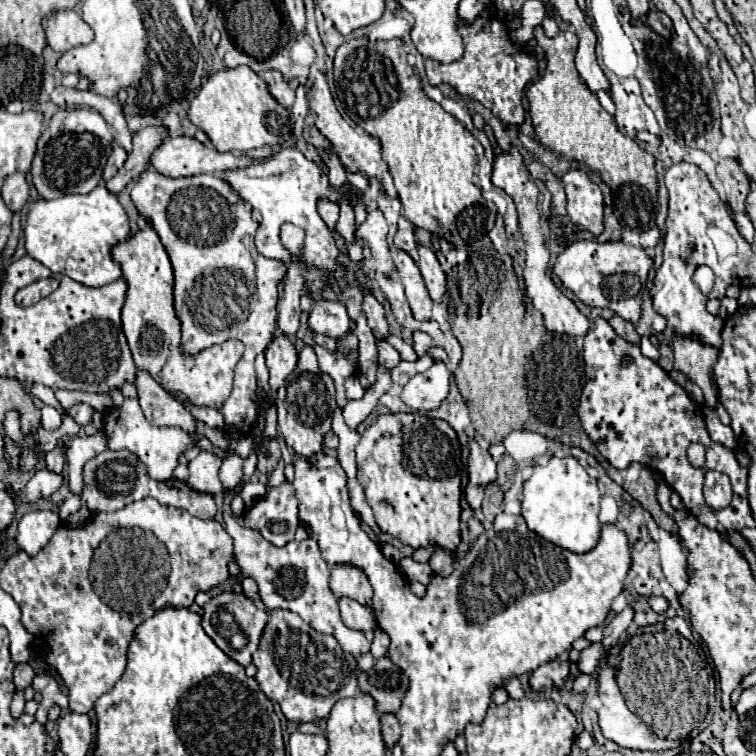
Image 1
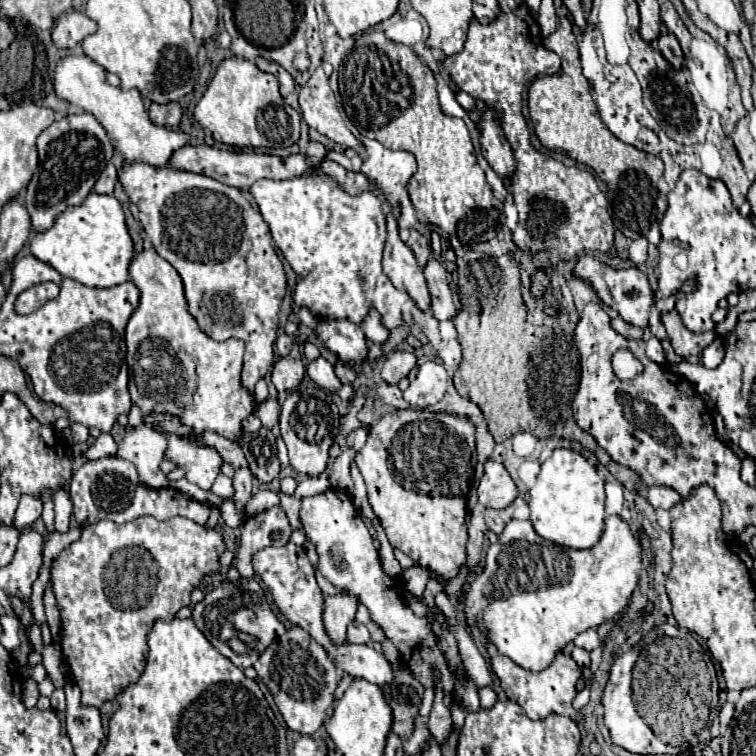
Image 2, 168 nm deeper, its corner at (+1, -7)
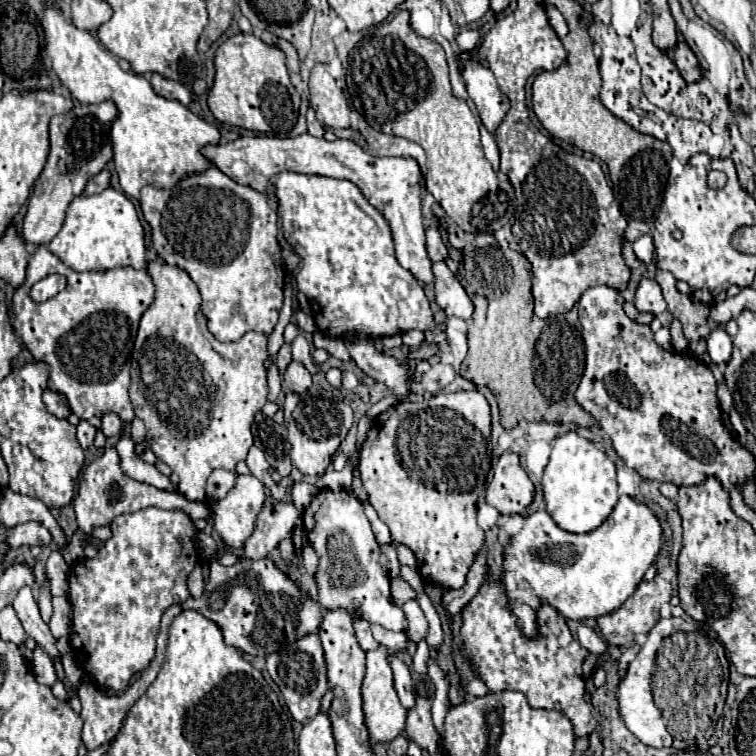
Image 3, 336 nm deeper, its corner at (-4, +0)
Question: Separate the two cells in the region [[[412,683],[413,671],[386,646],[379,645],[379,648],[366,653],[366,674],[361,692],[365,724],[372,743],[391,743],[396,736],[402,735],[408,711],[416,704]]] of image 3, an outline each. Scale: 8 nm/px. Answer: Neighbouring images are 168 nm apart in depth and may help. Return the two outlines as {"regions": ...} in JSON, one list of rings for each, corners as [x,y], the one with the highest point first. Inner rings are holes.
{"regions":[[[[380,646],[366,653],[366,674],[362,682],[363,712],[365,724],[372,743],[391,743],[396,736],[402,735],[408,711],[401,705],[394,687],[394,672],[390,666],[390,651]]],[[[394,654],[390,655],[390,666],[394,672],[394,687],[399,696],[401,705],[405,710],[411,711],[415,706],[415,693],[413,688],[413,671]]]]}

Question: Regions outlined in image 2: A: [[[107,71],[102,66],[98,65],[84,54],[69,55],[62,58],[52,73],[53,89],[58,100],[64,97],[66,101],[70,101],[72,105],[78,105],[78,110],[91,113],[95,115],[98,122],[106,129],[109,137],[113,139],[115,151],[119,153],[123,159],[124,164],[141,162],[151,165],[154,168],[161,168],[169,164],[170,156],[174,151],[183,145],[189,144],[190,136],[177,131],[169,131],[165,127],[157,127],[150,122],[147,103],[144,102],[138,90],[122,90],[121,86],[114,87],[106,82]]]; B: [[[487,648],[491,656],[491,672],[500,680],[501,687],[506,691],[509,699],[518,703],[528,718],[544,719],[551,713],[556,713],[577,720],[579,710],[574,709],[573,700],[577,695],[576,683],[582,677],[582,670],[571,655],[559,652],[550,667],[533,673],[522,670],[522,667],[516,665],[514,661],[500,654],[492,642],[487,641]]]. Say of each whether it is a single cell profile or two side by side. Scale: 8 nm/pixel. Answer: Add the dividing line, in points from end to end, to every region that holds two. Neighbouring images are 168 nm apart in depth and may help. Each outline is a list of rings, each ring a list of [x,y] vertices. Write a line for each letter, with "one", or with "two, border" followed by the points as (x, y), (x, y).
A: one
B: one

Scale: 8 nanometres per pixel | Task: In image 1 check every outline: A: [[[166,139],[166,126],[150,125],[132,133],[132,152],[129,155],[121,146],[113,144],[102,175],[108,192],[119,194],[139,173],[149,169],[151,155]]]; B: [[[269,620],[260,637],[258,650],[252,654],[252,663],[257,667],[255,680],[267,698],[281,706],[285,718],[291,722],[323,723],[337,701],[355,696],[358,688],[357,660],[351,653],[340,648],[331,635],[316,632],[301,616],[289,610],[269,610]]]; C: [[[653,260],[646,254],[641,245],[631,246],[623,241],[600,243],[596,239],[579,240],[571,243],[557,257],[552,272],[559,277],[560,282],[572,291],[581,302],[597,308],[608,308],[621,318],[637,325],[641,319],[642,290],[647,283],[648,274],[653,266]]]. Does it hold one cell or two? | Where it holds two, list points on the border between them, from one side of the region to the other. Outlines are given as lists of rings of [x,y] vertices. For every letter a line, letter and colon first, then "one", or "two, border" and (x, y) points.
A: two, border (128, 155), (115, 174), (105, 181)
B: one
C: one

